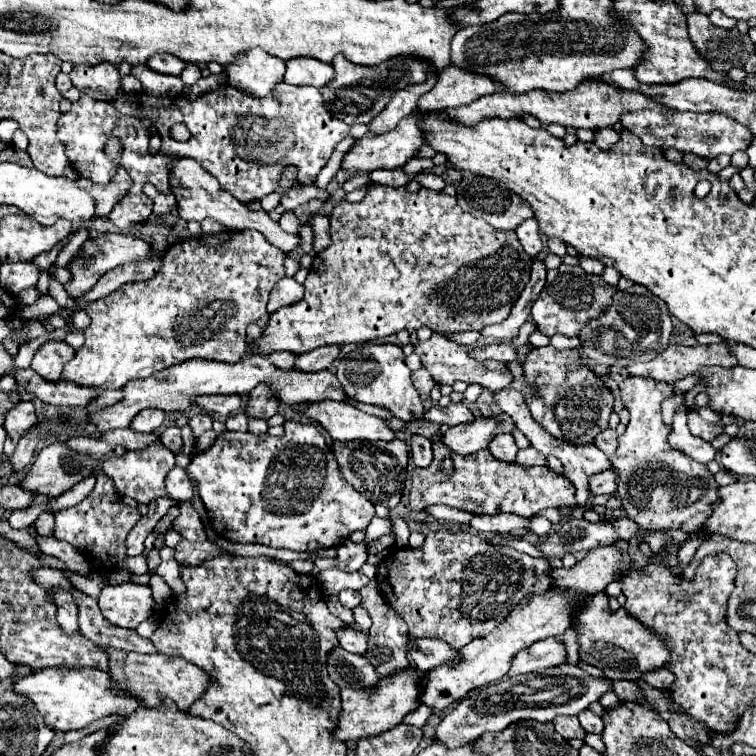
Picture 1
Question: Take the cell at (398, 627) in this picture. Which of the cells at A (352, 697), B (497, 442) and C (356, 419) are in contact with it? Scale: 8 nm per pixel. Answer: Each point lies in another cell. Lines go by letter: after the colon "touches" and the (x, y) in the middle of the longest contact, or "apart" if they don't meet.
A: touches (395, 672)
B: apart
C: apart

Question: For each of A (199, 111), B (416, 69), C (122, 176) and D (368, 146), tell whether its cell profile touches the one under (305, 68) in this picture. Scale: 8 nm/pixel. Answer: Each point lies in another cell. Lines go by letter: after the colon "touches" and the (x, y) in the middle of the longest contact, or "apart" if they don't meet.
A: touches (300, 85)
B: touches (331, 78)
C: apart
D: apart

